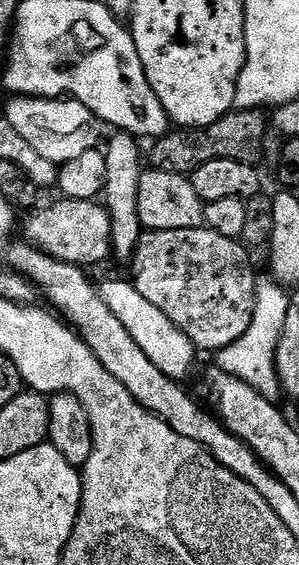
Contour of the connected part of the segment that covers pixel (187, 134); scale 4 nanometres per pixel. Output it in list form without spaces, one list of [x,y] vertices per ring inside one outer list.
[[[260,110],[256,111],[228,111],[219,121],[215,121],[206,127],[192,129],[173,129],[168,135],[162,135],[160,139],[148,148],[147,163],[154,171],[163,173],[175,173],[186,177],[192,176],[199,165],[207,165],[207,161],[219,161],[230,159],[231,161],[243,161],[256,164],[261,149],[261,139],[267,130],[267,119]]]

